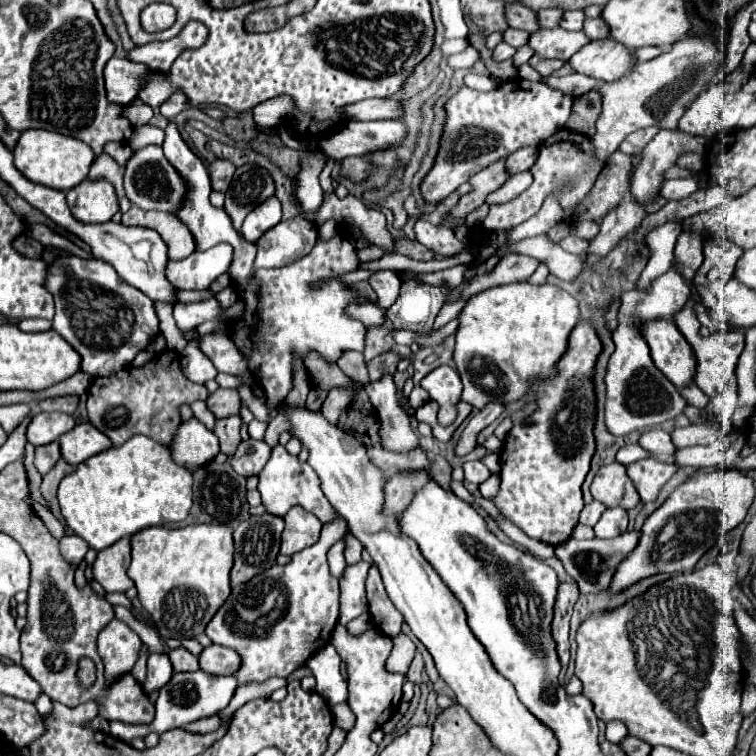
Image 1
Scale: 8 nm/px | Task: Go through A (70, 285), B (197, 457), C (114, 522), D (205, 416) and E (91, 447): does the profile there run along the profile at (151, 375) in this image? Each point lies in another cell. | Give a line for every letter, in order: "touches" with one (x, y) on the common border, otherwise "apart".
A: touches (112, 374)
B: touches (176, 432)
C: touches (146, 436)
D: touches (197, 400)
E: touches (100, 431)

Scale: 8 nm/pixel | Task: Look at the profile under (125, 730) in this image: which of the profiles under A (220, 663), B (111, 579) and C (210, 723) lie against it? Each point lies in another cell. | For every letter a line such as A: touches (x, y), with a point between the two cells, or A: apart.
A: touches (215, 674)
B: apart
C: touches (197, 720)

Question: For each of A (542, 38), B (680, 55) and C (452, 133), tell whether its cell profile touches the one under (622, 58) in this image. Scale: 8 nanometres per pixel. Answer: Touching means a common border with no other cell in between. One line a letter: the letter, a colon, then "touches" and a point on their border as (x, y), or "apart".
A: touches (578, 50)
B: touches (602, 79)
C: apart

